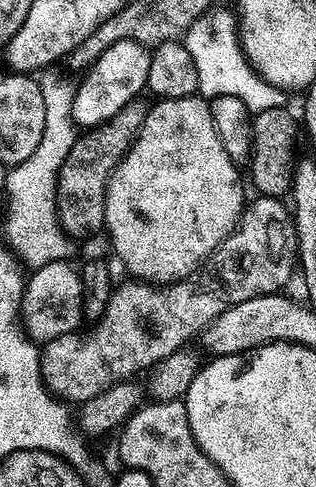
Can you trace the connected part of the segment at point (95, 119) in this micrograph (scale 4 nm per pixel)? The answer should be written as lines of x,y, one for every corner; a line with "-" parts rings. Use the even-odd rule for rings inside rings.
120,39
113,43
91,65
89,76
82,83
81,88
76,88
73,98
72,117
76,124
83,129
97,127
105,123
123,105
138,98
146,90
151,69
151,51
146,44
137,43
133,39

